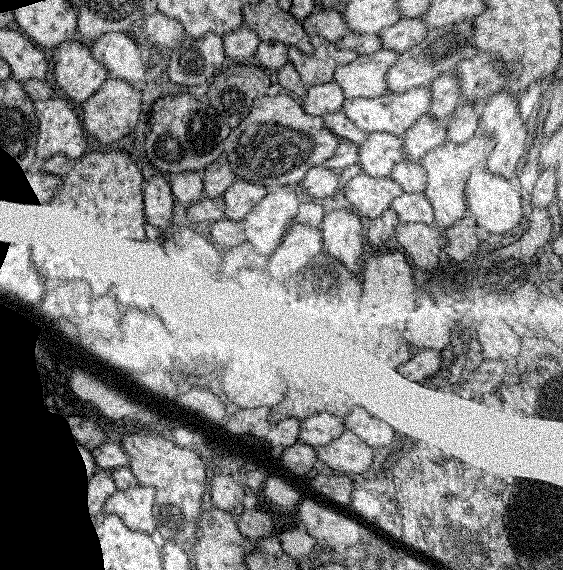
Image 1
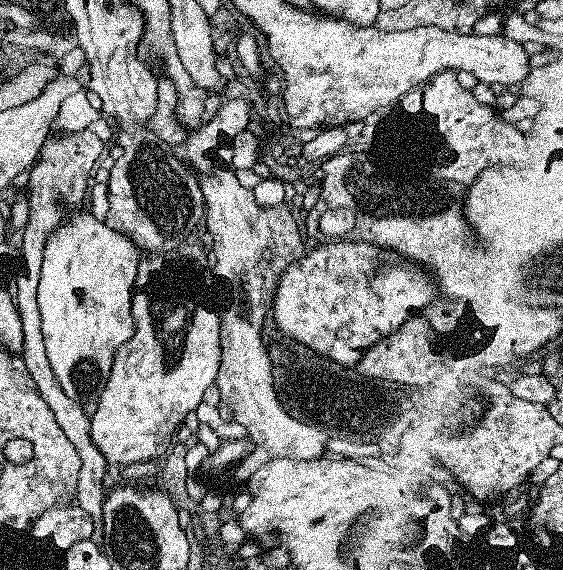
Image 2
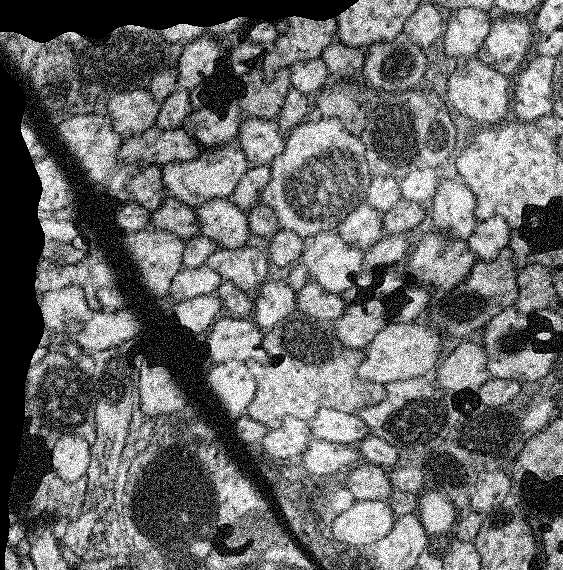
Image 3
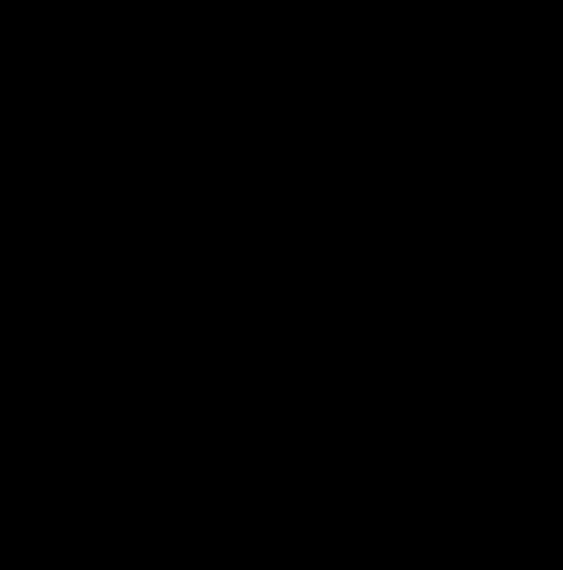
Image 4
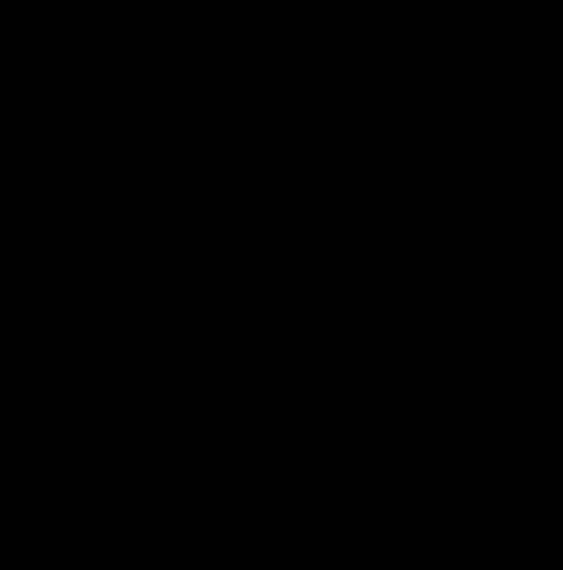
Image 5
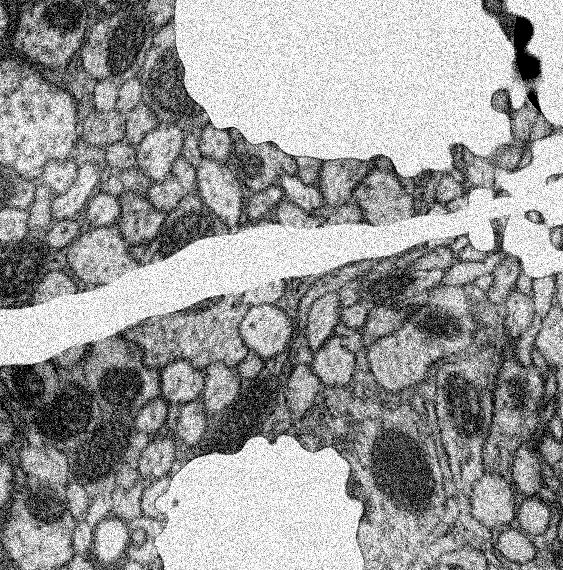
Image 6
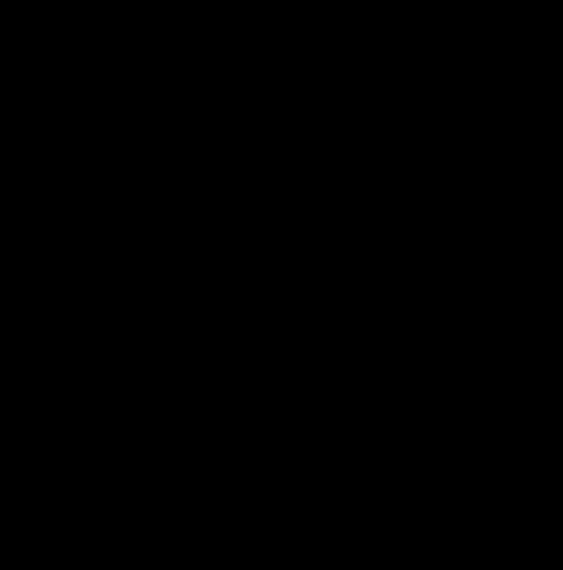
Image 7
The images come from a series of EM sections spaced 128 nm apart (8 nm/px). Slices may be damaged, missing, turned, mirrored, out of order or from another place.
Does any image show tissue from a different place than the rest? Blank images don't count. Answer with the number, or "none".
2

